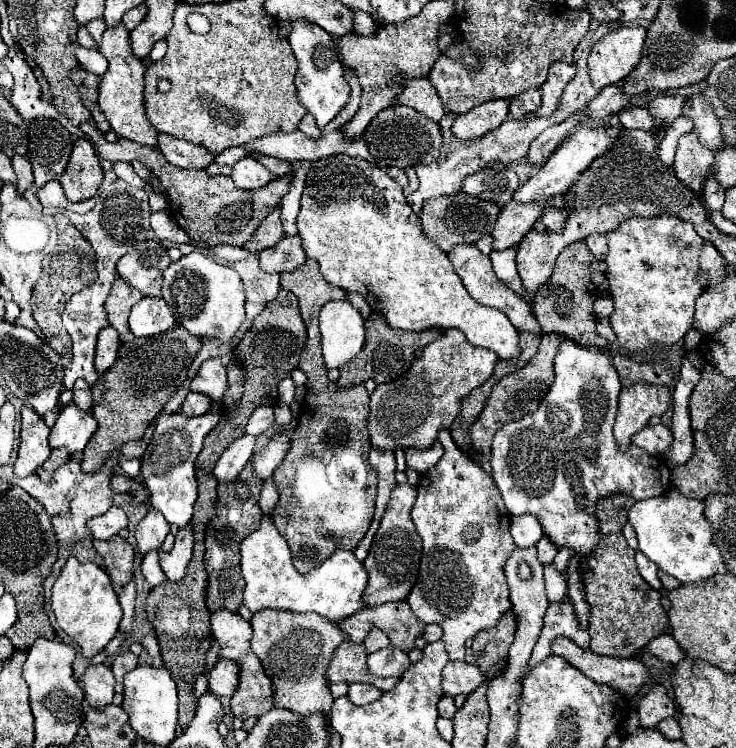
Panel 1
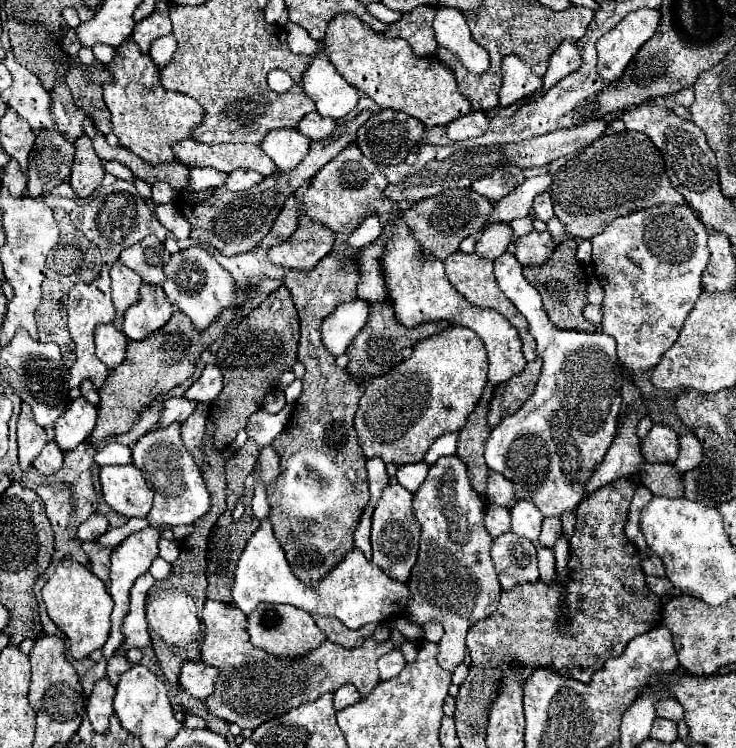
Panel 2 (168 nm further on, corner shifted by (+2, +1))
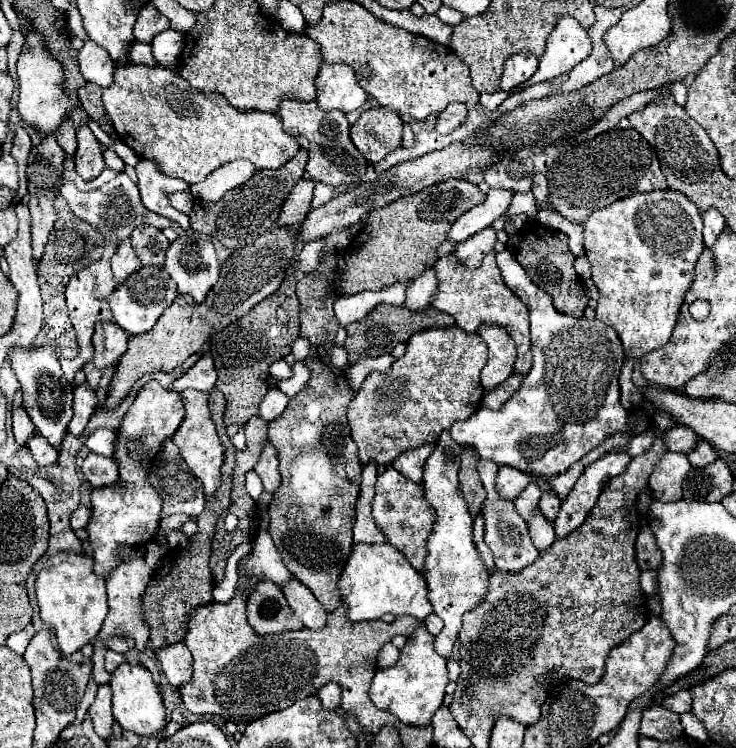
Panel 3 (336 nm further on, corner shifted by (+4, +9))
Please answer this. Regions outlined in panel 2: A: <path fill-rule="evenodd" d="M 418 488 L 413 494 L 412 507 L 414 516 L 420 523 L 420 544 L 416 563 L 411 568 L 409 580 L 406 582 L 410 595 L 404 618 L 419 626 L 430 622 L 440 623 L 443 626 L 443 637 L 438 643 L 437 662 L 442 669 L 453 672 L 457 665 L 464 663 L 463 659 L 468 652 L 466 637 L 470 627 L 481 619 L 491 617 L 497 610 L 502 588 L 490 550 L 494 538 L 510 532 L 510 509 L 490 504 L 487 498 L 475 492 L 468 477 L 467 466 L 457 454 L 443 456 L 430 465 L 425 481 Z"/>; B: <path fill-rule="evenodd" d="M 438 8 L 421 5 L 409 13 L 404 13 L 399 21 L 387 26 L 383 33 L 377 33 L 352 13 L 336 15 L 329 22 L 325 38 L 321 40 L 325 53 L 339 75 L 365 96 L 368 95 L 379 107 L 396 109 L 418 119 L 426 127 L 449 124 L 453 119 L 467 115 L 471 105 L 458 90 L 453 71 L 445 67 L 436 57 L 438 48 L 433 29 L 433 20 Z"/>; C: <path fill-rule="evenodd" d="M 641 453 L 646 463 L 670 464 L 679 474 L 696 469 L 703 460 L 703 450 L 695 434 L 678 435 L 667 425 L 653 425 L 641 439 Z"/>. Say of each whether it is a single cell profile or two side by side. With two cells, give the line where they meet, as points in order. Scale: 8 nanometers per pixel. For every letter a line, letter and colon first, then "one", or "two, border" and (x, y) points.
A: two, border (490, 504), (485, 509), (484, 524), (485, 529), (494, 537)
B: two, border (381, 33), (389, 38), (402, 38), (417, 56), (435, 54)
C: two, border (679, 435), (678, 454), (672, 464)

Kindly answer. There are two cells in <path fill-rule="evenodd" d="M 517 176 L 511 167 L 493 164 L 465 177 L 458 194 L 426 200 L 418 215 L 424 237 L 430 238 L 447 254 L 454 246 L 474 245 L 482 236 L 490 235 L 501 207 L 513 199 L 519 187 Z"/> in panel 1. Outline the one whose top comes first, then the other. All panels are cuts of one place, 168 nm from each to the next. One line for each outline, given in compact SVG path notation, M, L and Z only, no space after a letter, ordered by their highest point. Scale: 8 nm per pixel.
M493 164L462 180L462 192L502 207L513 199L519 187L519 177L511 167Z
M461 191L458 194L426 200L418 216L424 237L430 238L447 254L454 246L474 245L482 236L490 235L500 210L501 207L495 202L468 196Z

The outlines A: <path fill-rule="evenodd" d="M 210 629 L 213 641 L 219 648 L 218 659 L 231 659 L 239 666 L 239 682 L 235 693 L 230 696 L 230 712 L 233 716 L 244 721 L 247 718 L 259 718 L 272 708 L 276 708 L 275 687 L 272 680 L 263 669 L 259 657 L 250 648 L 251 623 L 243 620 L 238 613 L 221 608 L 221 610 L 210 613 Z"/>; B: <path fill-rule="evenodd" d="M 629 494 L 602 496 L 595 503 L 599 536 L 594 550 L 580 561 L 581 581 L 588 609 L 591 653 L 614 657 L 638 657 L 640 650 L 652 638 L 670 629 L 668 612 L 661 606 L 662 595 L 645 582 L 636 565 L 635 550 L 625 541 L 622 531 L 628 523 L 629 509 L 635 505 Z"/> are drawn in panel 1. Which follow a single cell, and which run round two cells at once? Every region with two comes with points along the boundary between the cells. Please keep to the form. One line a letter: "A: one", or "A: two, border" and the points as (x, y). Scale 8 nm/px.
A: one
B: one

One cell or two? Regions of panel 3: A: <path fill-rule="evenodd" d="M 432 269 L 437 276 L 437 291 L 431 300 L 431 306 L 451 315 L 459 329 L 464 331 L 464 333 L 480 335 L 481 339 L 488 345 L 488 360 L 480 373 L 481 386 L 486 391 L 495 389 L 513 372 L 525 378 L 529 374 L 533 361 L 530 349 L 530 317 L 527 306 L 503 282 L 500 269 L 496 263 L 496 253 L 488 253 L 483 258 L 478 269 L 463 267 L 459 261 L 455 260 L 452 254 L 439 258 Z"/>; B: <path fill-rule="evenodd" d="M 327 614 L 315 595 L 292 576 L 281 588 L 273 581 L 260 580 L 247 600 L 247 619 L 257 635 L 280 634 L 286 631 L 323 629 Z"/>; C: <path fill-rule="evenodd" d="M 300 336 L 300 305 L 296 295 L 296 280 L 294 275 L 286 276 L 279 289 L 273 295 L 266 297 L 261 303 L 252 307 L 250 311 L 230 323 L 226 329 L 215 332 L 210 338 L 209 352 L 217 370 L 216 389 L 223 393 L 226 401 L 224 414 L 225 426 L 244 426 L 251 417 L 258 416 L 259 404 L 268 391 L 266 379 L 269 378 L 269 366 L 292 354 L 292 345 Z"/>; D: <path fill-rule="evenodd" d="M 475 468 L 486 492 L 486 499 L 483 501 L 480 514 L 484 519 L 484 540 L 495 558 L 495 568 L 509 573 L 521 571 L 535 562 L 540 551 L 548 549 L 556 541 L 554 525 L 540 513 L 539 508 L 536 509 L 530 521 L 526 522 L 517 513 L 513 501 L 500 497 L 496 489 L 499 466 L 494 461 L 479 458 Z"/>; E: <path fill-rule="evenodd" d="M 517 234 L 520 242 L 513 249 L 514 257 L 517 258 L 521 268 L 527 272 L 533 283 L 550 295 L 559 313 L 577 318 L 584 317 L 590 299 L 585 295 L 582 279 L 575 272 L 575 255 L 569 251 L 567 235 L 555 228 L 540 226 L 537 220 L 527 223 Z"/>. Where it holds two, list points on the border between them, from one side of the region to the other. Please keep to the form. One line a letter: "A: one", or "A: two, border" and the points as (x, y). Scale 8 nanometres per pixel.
A: two, border (478, 334), (485, 325), (501, 326), (506, 331), (515, 346), (512, 365), (514, 371)
B: two, border (281, 588), (290, 610), (304, 627)
C: one
D: two, border (526, 522), (530, 540), (539, 552)
E: one

